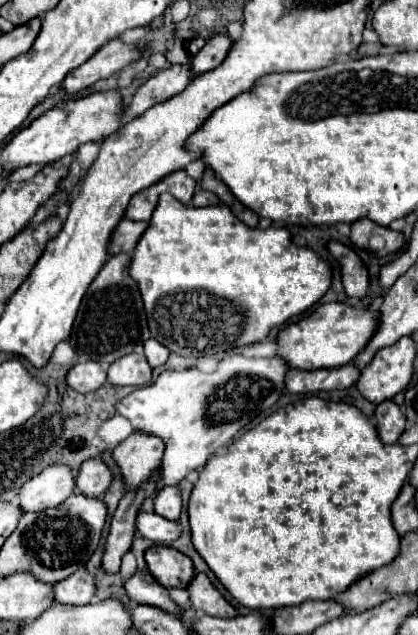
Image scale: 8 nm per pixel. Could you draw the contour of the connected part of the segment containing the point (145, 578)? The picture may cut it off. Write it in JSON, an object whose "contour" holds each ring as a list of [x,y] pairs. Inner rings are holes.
{"contour":[[[136,572],[130,580],[126,580],[126,592],[128,598],[136,604],[148,604],[148,606],[156,606],[164,612],[170,612],[174,616],[180,618],[180,606],[170,598],[168,590],[156,582],[152,578],[150,572]]]}

